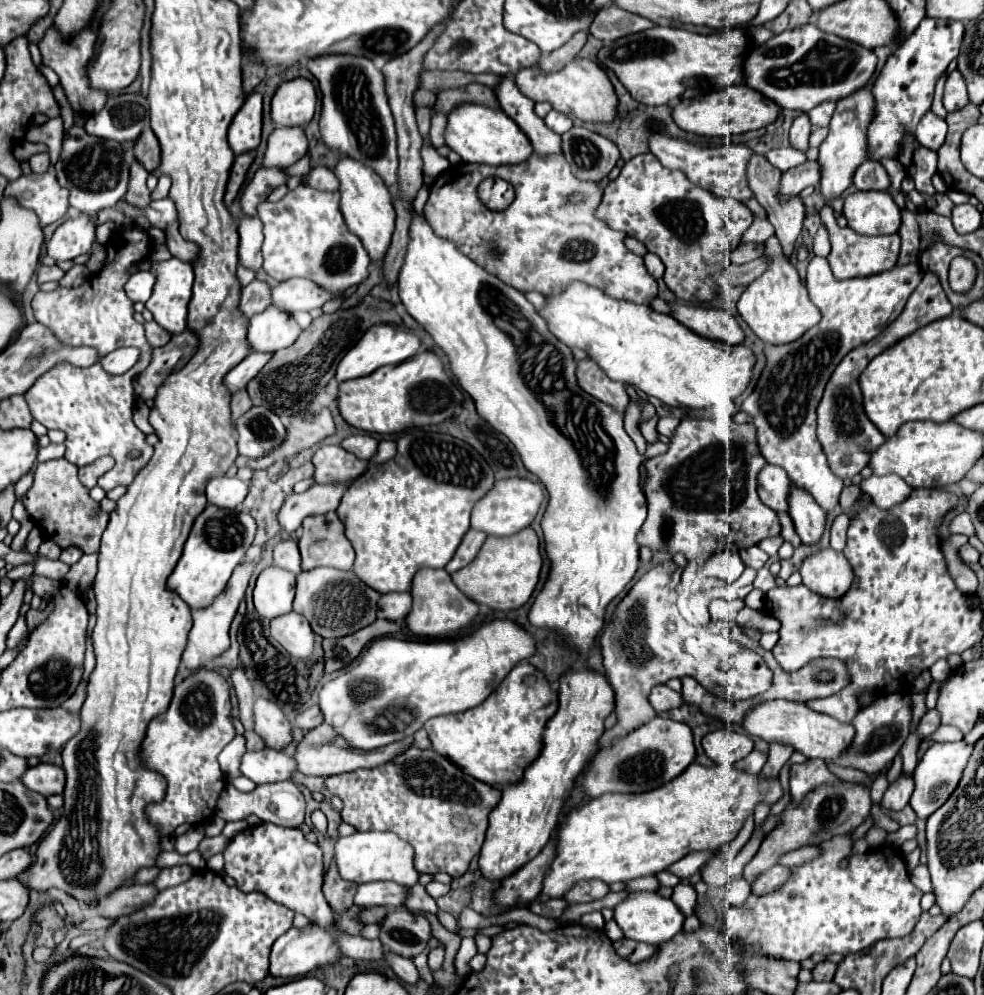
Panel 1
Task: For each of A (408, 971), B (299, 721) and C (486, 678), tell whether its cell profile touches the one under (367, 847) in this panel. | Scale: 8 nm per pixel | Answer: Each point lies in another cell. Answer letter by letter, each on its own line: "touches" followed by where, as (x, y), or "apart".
A: apart
B: apart
C: apart

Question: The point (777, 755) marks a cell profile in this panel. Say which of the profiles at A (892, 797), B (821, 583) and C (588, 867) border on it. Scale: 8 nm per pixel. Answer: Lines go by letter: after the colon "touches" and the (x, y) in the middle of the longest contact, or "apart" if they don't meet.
A: apart
B: apart
C: touches (766, 778)

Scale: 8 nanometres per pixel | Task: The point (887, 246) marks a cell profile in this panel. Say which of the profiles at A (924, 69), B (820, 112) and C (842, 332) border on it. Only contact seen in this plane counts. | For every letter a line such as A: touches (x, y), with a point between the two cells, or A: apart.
A: apart
B: apart
C: touches (854, 277)

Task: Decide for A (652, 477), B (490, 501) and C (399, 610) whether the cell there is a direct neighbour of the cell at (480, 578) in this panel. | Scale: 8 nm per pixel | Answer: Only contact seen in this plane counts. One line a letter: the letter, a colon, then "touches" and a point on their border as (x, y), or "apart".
A: apart
B: touches (510, 534)
C: apart

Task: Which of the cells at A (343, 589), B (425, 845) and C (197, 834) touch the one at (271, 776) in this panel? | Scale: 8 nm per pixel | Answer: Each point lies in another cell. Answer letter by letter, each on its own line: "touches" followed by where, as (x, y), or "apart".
A: apart
B: apart
C: apart

